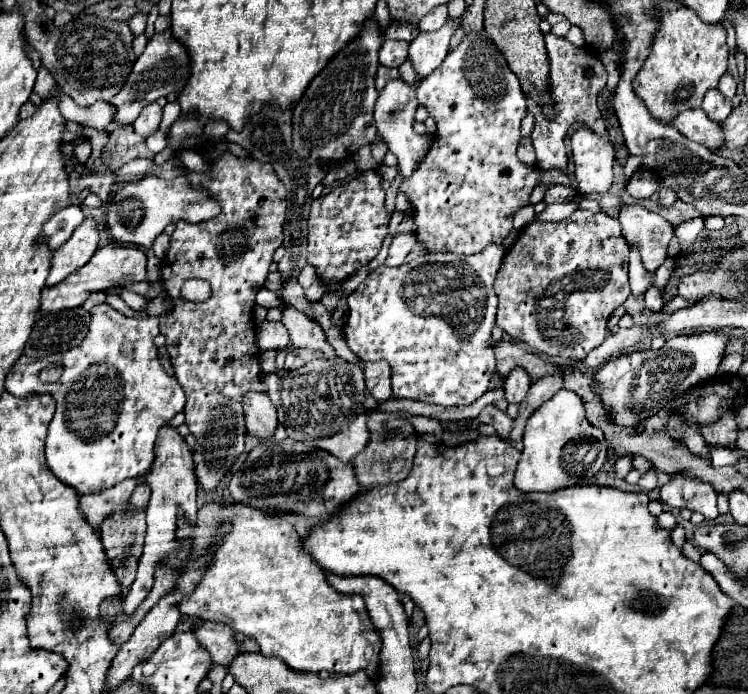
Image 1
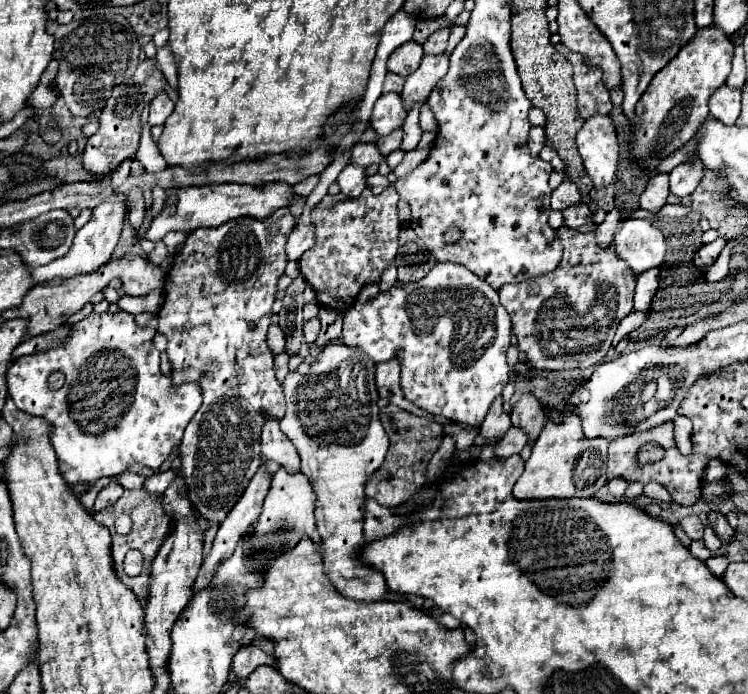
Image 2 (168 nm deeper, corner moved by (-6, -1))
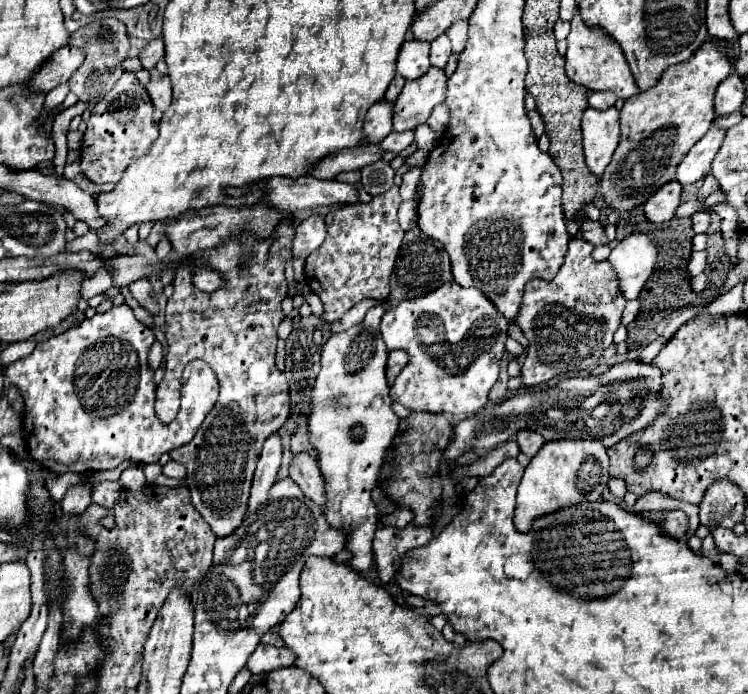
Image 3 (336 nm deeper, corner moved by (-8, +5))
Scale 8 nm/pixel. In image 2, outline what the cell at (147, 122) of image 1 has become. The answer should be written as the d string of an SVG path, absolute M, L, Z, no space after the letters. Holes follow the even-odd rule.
M162 92L158 94L158 98L152 100L150 104L150 114L148 114L148 124L150 126L158 126L158 124L164 124L164 120L172 114L174 110L174 104L172 100Z

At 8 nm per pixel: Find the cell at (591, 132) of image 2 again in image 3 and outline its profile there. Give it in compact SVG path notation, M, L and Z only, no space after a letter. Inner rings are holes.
M588 106L582 116L582 136L586 164L590 172L600 176L612 160L612 154L620 142L618 110L612 108L602 112Z

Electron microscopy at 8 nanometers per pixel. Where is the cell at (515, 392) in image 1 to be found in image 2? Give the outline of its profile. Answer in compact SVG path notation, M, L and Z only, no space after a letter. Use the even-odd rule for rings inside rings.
M522 394L520 400L514 404L512 408L512 424L514 426L522 426L528 436L530 436L530 442L534 442L540 434L540 428L542 424L546 422L546 414L544 414L544 406L540 404L540 400L534 396L534 394Z

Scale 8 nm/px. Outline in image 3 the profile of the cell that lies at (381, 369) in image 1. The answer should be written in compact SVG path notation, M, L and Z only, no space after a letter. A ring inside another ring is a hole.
M392 350L390 352L390 358L388 358L388 370L386 370L386 376L388 376L388 382L392 384L396 380L396 376L400 374L400 370L408 364L408 352L406 350Z

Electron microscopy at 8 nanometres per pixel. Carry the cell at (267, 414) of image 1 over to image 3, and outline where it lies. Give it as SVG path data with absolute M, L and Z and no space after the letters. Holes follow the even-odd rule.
M294 454L294 460L290 464L290 478L300 486L300 490L314 500L318 506L326 506L324 500L324 480L320 474L320 468L316 466L316 460L310 454Z

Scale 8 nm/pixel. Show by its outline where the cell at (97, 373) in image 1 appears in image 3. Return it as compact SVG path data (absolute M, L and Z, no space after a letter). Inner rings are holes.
M122 304L110 308L104 314L94 314L78 326L52 336L44 342L38 342L32 354L12 362L4 374L12 384L22 392L26 410L22 418L24 438L30 450L30 456L46 466L52 472L74 472L90 474L94 470L116 468L124 460L136 464L158 462L164 452L188 444L196 430L202 426L208 410L216 406L218 398L218 378L210 366L202 360L188 362L182 376L182 406L174 422L160 424L154 414L154 370L148 366L148 350L154 344L154 334L142 322L134 318L130 306Z

